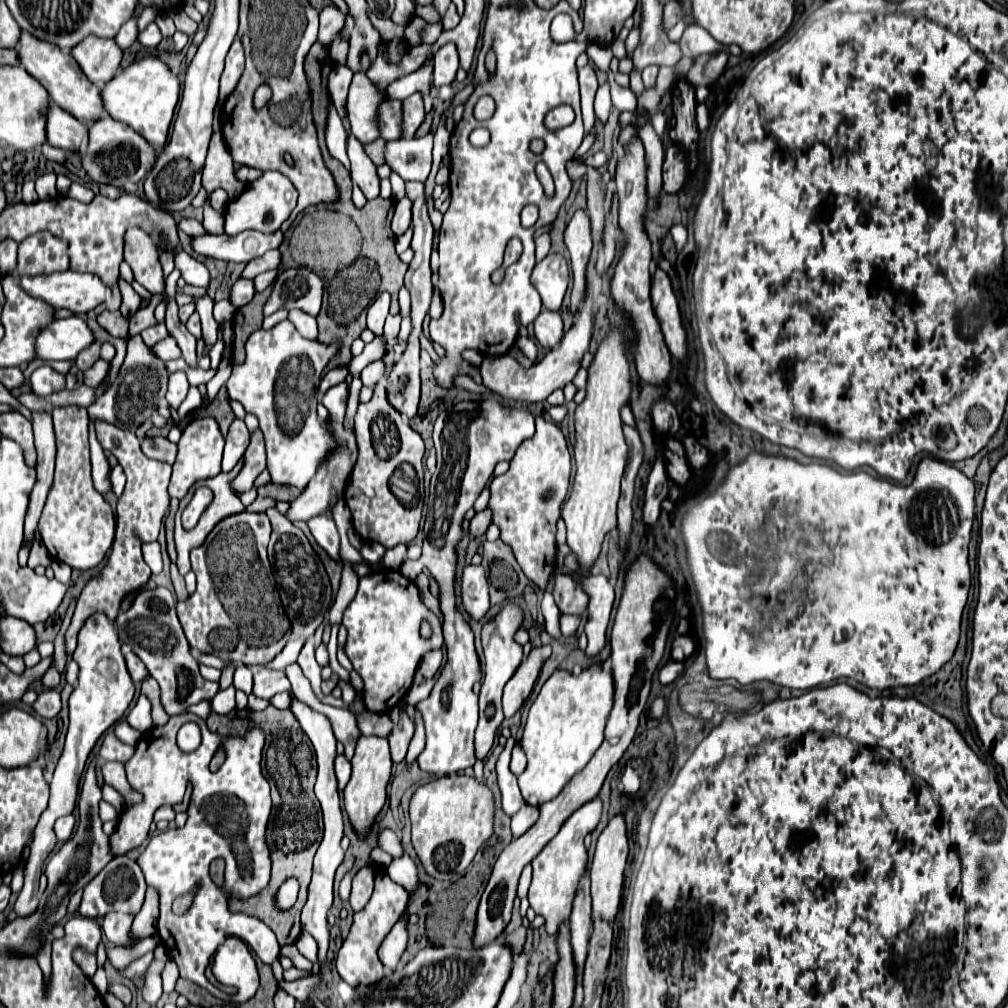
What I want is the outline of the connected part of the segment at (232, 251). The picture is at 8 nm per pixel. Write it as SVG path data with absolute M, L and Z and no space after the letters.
M242 231L240 235L202 235L192 239L192 247L200 255L208 255L222 261L248 263L264 255L270 249L280 247L282 231L274 231L270 235L262 235L260 231Z

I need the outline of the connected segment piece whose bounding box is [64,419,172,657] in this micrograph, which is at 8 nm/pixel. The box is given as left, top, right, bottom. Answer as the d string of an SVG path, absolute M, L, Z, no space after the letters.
M98 419L96 423L96 435L100 445L114 453L114 457L118 459L118 463L122 465L128 483L126 489L122 493L122 497L118 499L118 525L116 525L116 539L114 539L114 547L112 547L112 555L108 559L108 565L102 569L98 579L92 579L78 603L76 603L76 611L72 615L72 623L64 633L64 647L66 647L66 657L70 657L76 649L76 635L80 631L80 627L84 625L84 621L92 615L92 613L102 612L110 617L112 621L116 619L116 615L120 613L120 603L122 599L130 593L136 591L140 587L144 587L150 579L150 567L146 565L142 551L140 551L140 543L142 541L156 541L158 533L160 533L160 525L162 525L162 517L168 511L170 505L170 495L168 495L168 483L170 483L170 471L172 467L168 463L162 461L154 461L148 459L142 453L140 447L140 439L130 433L130 431L122 431L120 427L112 427L110 423L102 423L102 419Z

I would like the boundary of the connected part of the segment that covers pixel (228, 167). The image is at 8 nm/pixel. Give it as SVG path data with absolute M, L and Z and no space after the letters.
M216 131L210 141L210 151L208 151L206 167L204 167L202 185L208 189L208 193L214 191L216 187L222 187L230 199L238 199L238 195L242 195L242 191L246 189L246 183L238 181L234 173L236 173L236 169L230 159L230 151L226 151L222 133Z

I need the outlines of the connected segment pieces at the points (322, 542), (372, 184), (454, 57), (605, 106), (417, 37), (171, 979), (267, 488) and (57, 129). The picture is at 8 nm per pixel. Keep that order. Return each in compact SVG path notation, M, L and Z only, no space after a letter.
M318 515L314 519L308 521L308 527L314 535L314 539L318 541L318 545L338 563L346 563L342 557L340 557L340 535L338 535L338 529L336 529L336 523L332 517L328 515Z
M354 135L348 137L348 157L352 163L352 181L362 189L366 199L376 199L380 195L380 177L376 173L376 165L366 155L362 143L354 139Z
M448 43L434 55L434 87L450 85L456 79L456 71L458 71L458 53L454 43Z
M604 83L604 85L600 85L600 89L596 93L596 101L594 101L594 111L596 111L596 117L598 117L600 123L606 123L610 109L612 109L610 83Z
M412 17L408 27L404 29L404 37L402 37L408 47L422 45L422 27L426 27L426 21L422 17Z
M168 961L162 969L162 987L164 987L164 993L172 993L174 991L174 983L178 979L178 967Z
M268 483L268 485L258 487L258 495L268 495L268 497L272 497L272 499L276 499L276 501L294 501L294 499L300 495L300 489Z
M50 103L46 133L48 133L48 143L52 147L64 149L68 153L86 151L88 127L70 113L62 111L56 103Z

